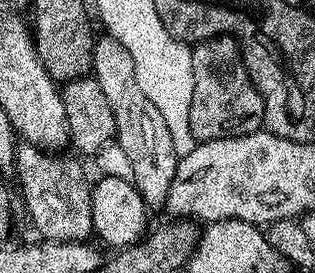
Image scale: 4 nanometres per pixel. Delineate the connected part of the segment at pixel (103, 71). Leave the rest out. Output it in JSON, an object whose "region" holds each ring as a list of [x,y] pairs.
{"region":[[[99,35],[94,41],[92,75],[96,82],[100,82],[100,90],[104,90],[112,106],[112,114],[116,118],[116,142],[127,155],[129,179],[138,188],[147,209],[161,209],[168,198],[168,190],[172,186],[180,158],[172,146],[172,134],[168,134],[168,126],[160,110],[148,102],[148,94],[144,94],[144,90],[140,90],[140,82],[136,82],[136,66],[132,66],[132,54],[124,50],[116,37]]]}

